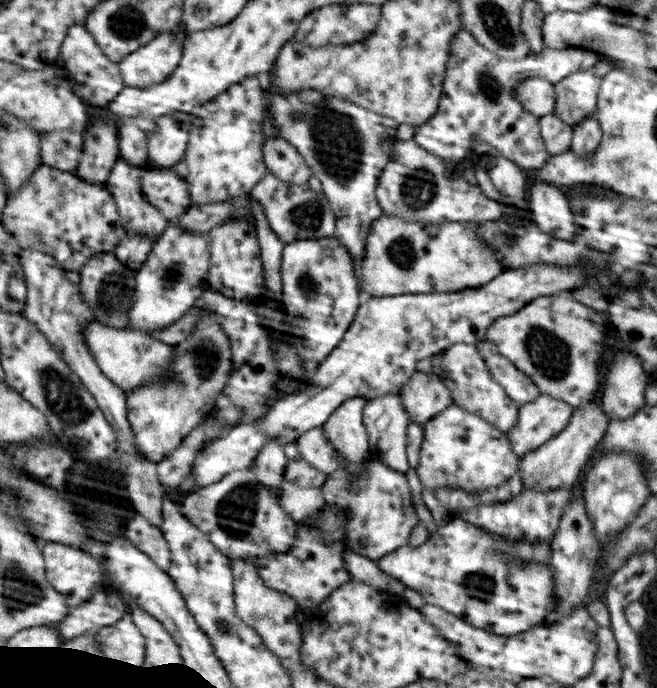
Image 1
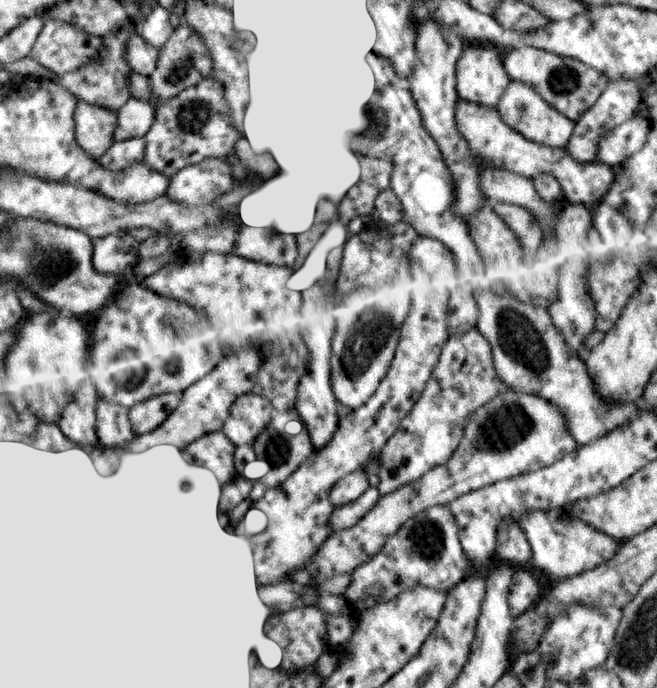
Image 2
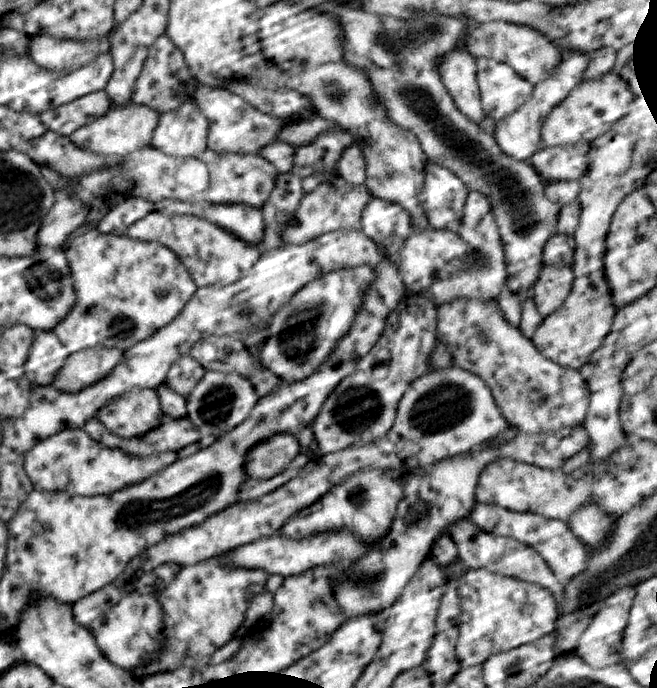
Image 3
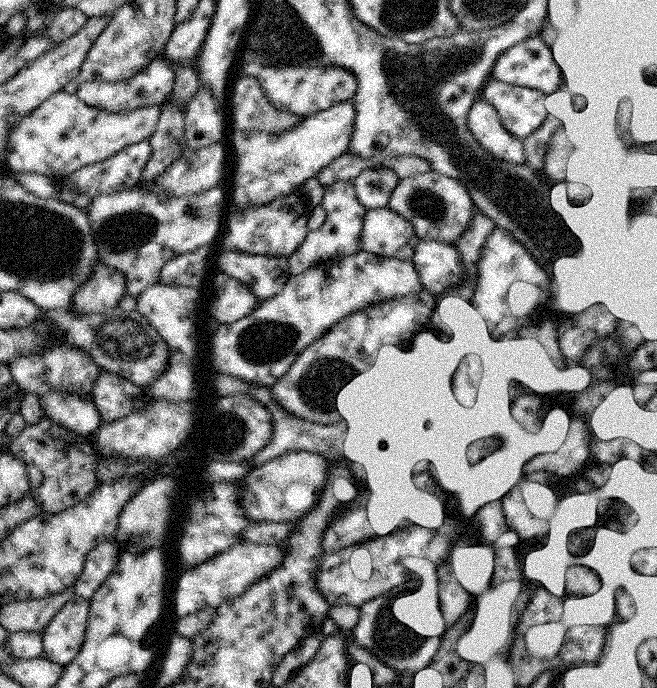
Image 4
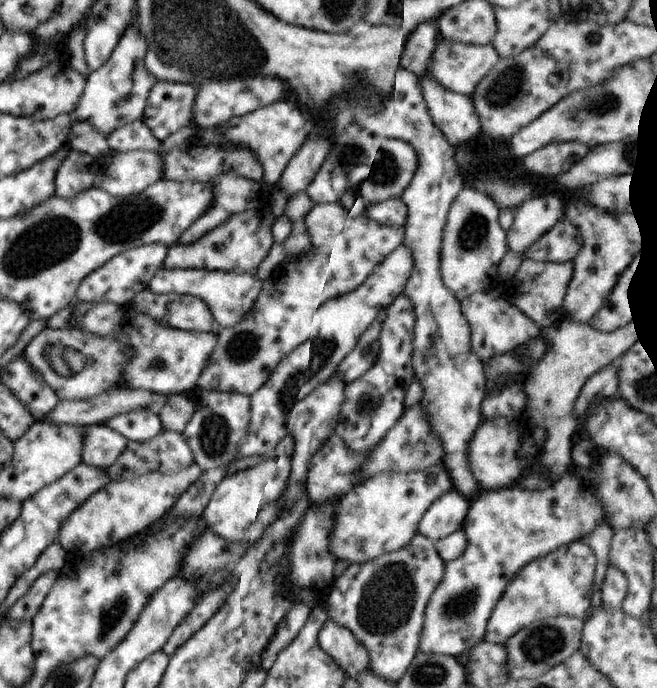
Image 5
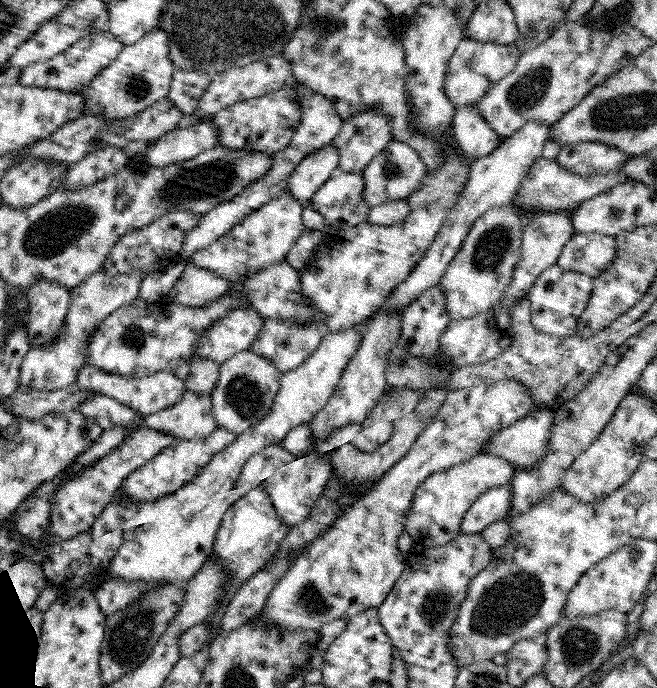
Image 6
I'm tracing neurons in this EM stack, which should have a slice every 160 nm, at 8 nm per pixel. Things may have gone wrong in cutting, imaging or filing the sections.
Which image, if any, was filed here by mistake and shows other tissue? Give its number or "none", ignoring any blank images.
none

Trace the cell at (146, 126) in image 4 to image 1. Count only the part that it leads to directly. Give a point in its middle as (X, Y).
(535, 94)

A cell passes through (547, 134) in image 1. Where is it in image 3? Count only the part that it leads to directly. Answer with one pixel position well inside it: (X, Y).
(64, 121)

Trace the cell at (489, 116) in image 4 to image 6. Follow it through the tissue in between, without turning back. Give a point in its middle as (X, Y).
(474, 138)

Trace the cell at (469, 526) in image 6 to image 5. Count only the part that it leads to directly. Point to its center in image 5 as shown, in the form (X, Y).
(445, 517)

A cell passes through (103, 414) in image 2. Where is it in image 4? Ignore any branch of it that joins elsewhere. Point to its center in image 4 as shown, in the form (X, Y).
(116, 396)

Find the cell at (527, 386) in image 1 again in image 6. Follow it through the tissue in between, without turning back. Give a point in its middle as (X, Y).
(29, 453)

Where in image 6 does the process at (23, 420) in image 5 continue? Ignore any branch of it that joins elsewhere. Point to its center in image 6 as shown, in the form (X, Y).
(45, 369)

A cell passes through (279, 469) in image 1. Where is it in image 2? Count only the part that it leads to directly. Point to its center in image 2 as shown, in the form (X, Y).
(466, 378)

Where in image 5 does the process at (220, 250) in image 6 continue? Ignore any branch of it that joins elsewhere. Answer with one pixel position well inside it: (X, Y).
(238, 246)

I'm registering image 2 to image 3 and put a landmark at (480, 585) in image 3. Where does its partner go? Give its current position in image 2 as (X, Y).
(551, 607)

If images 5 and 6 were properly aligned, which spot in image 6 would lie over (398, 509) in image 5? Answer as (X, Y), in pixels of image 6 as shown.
(453, 504)

